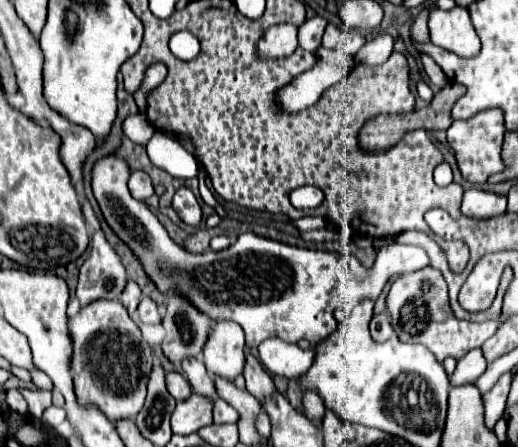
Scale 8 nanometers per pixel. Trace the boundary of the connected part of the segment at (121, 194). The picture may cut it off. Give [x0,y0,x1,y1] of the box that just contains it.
[92,155,390,347]

